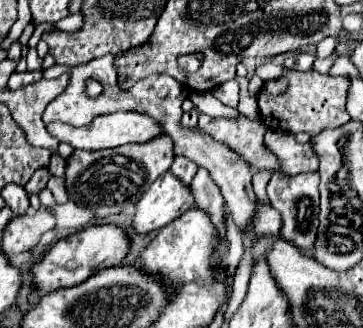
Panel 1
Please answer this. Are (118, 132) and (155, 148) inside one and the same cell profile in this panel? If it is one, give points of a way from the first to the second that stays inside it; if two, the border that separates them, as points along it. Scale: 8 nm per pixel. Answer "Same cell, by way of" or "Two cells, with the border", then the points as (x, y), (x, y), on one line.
Two cells, with the border (75, 150), (97, 151), (119, 147), (126, 143), (145, 143), (163, 134), (163, 132)

